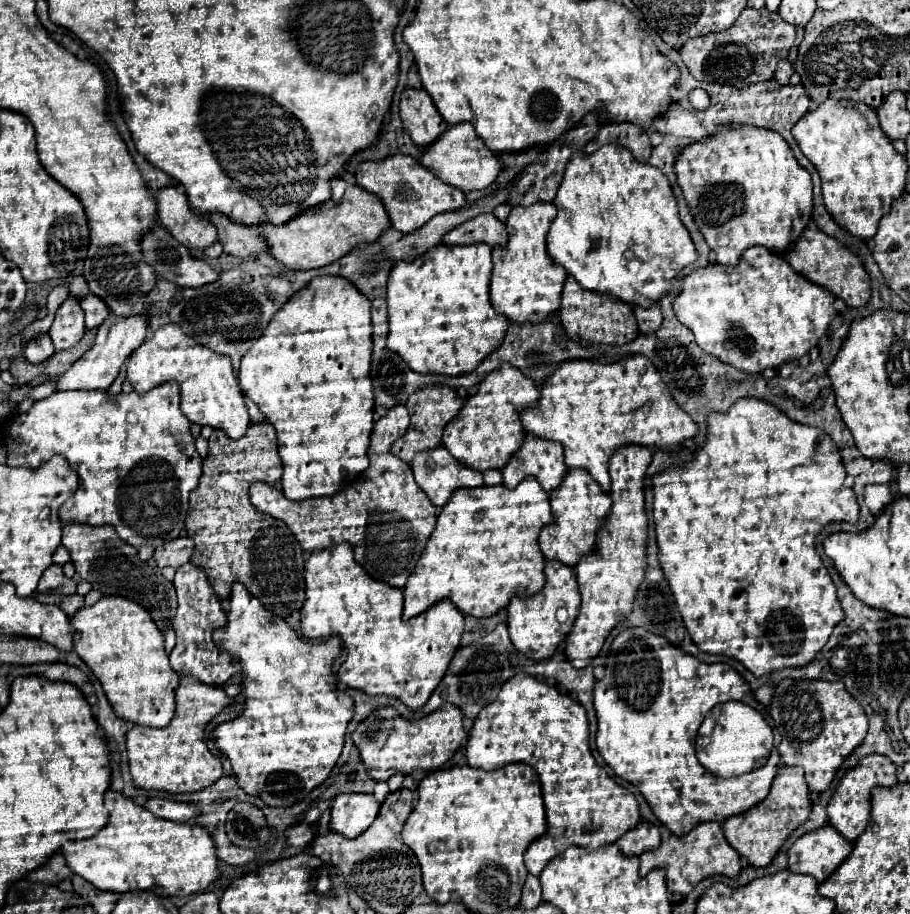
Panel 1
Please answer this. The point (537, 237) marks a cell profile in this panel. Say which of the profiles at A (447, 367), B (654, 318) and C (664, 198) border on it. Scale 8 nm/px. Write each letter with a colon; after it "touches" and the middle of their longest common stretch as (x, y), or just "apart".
A: touches (488, 290)
B: apart
C: touches (546, 243)

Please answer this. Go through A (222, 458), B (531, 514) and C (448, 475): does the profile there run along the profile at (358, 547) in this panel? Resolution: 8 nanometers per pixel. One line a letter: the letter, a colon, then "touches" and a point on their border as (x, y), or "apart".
A: touches (272, 516)
B: touches (423, 549)
C: touches (422, 488)

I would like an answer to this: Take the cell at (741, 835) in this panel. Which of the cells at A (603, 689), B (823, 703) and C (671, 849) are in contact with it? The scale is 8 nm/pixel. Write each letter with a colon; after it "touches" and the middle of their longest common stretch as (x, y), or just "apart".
A: touches (758, 802)
B: touches (803, 772)
C: touches (729, 842)

